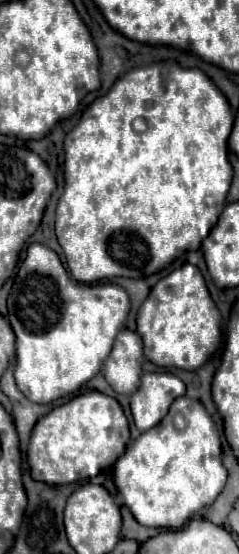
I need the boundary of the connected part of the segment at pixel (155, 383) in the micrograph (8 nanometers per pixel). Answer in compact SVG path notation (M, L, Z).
M144 373L140 377L140 387L132 395L130 407L134 423L140 431L158 425L176 397L186 393L186 385L172 373Z

